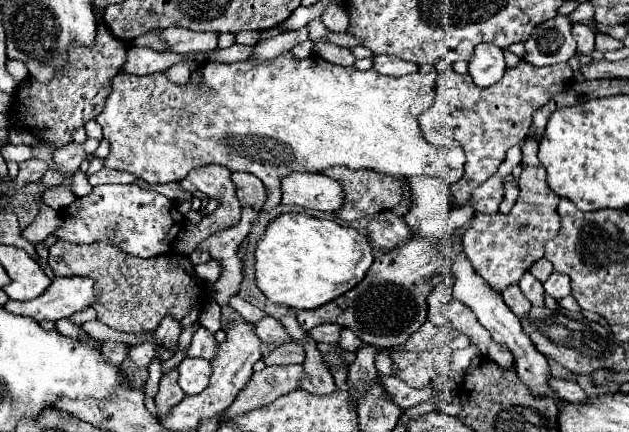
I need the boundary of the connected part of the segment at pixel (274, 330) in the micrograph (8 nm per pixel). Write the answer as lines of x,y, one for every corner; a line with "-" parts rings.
269,315
255,323
255,333
265,343
287,343
291,339
287,335
287,331
283,329
283,325
277,319
269,317

